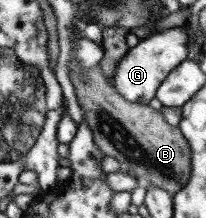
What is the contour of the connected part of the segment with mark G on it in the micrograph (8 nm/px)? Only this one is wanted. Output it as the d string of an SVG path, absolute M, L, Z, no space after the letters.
M175 26L152 33L140 40L136 47L129 52L121 61L117 62L116 74L114 75L114 87L127 100L140 104L147 104L156 97L158 85L167 77L170 71L179 66L187 59L187 40L189 34L181 26Z

